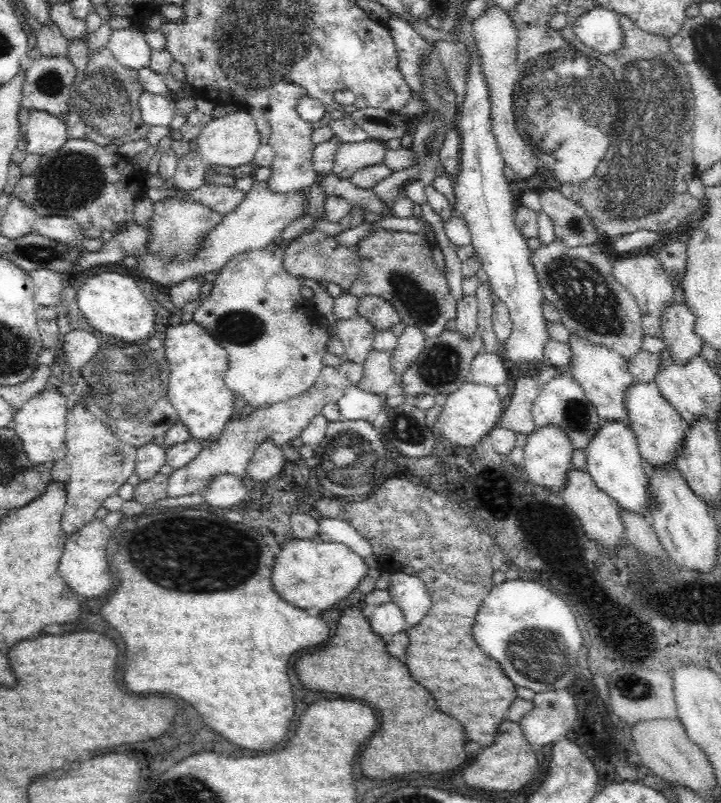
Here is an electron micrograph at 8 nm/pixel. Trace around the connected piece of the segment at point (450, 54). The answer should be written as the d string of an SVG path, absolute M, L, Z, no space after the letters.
M444 42L438 44L437 48L451 87L456 94L464 95L467 87L467 68L471 63L472 52L468 51L467 44L460 42L453 46Z

